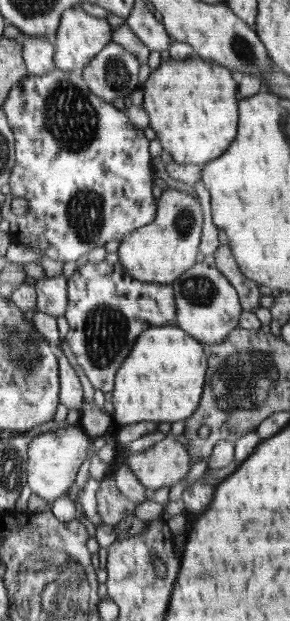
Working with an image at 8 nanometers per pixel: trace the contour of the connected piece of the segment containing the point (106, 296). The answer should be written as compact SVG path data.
M103 260L97 263L88 261L77 269L68 279L67 296L64 316L69 324L69 333L64 340L94 389L105 393L105 413L111 417L113 379L119 365L129 355L143 331L175 323L175 292L169 284L137 281L127 274L123 264Z

